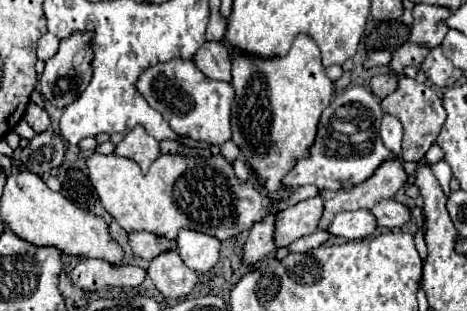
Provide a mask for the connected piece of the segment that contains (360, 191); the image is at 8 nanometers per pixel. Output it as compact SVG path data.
M388 160L388 164L382 164L372 178L368 178L364 184L358 184L352 190L344 192L332 192L332 190L320 190L320 196L324 200L324 214L318 222L320 230L326 230L334 216L344 210L360 210L360 208L374 208L380 200L394 198L394 194L408 182L408 176L402 168L400 160Z

